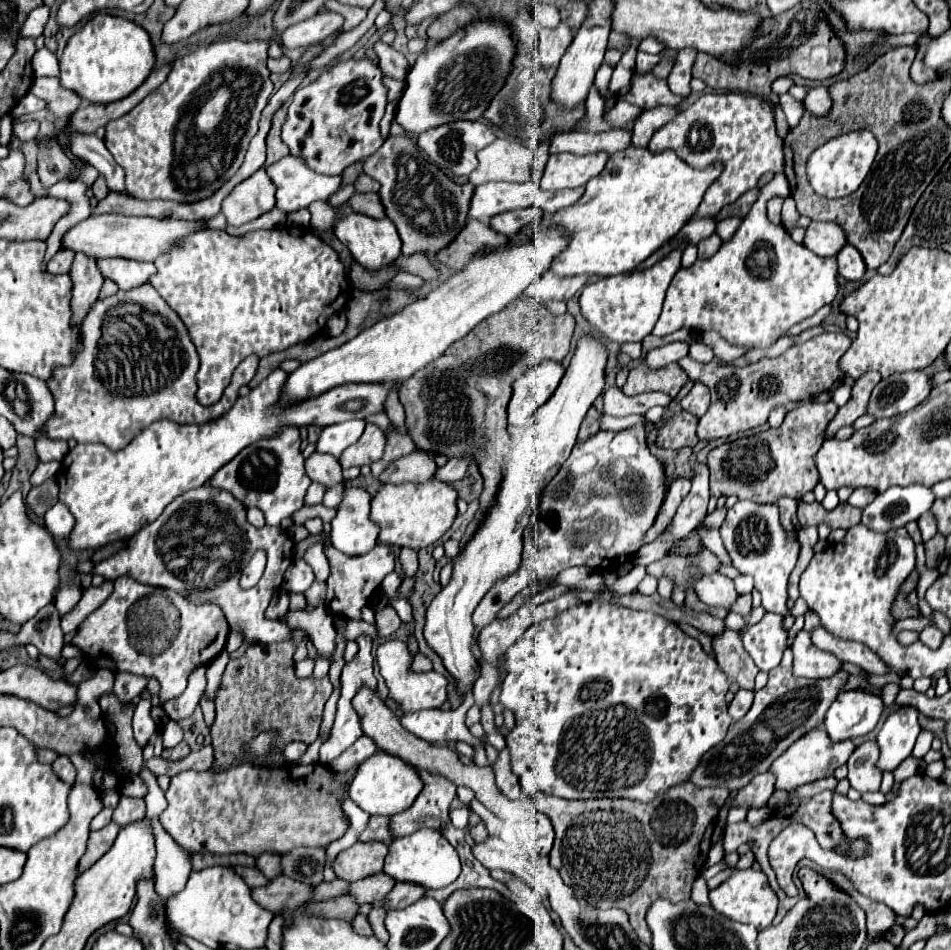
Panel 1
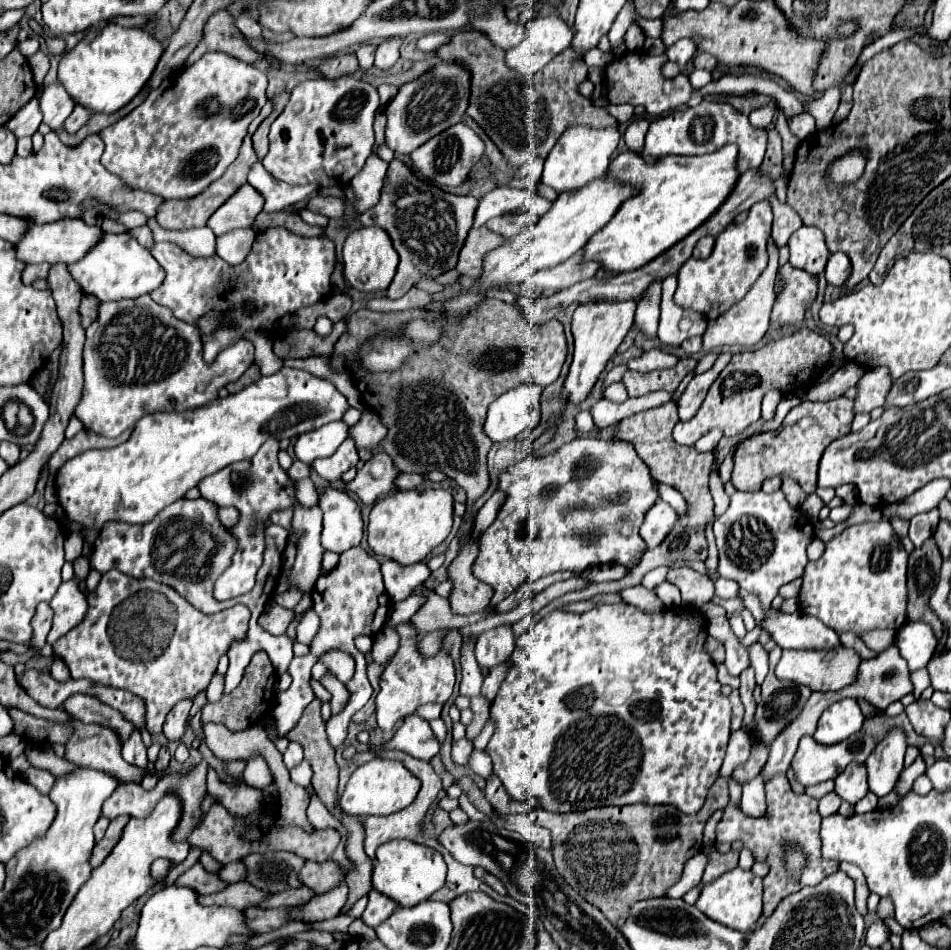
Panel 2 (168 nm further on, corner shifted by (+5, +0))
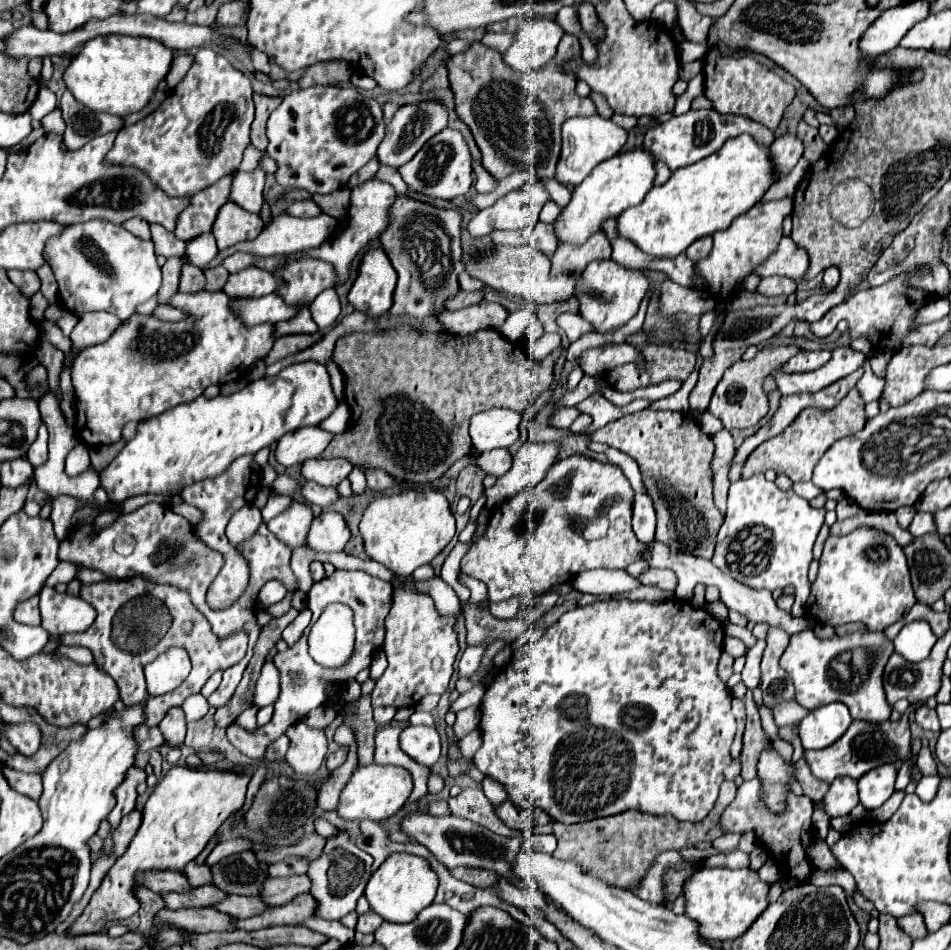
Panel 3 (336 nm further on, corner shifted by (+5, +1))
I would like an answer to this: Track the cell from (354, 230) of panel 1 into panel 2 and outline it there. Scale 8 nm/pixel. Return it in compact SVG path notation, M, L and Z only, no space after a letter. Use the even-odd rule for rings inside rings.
M360 228L348 234L344 242L344 278L358 292L380 292L386 290L396 274L398 254L390 242L390 236L382 228Z

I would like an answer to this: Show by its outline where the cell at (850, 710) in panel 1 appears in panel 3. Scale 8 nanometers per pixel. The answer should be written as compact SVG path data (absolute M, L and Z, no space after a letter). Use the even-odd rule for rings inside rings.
M828 703L810 711L800 721L800 739L804 749L824 749L838 741L850 727L852 717L844 703Z

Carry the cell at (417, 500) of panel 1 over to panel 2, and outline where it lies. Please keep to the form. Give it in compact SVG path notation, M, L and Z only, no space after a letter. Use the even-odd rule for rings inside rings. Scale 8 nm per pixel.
M396 490L380 498L370 512L366 526L368 548L376 556L386 556L400 566L422 562L452 530L454 500L448 490Z

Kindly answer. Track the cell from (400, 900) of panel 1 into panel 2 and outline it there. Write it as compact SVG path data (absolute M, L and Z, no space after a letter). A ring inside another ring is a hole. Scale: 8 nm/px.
M372 890L370 892L370 900L368 900L368 906L366 910L362 912L362 922L376 928L378 924L382 924L392 912L396 910L396 904L392 900L386 900L384 894Z

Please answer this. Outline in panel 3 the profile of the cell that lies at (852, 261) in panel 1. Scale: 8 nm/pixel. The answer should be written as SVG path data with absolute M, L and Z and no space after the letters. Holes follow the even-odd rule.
M830 265L826 271L824 271L824 287L826 289L834 289L840 281L840 269L836 265Z

